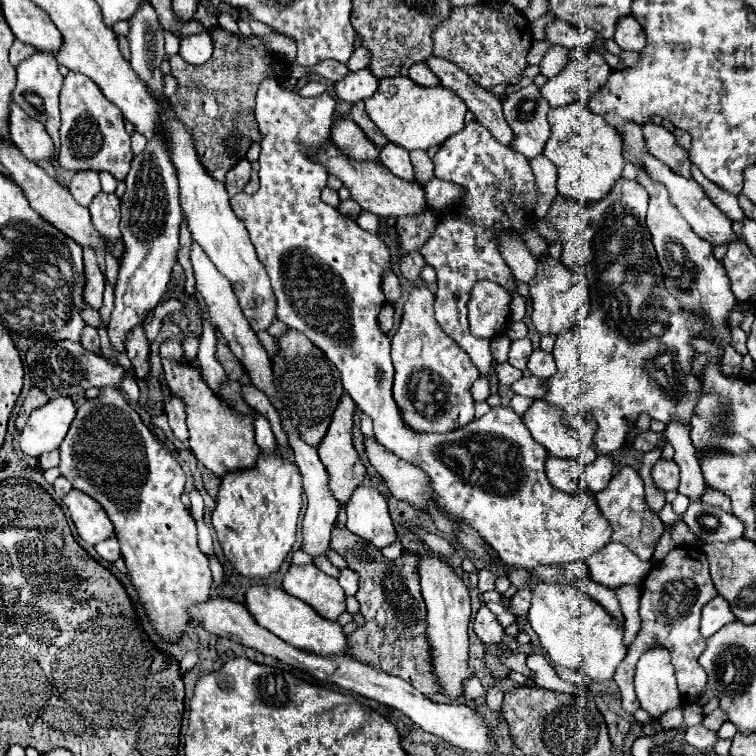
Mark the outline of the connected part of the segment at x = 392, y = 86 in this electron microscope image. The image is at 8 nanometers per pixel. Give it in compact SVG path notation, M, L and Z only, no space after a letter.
M386 77L380 81L378 91L364 101L370 119L376 127L388 137L388 141L414 151L414 149L430 149L434 145L442 145L450 135L458 133L464 127L466 105L464 101L452 93L450 89L438 87L422 87L416 85L410 77Z

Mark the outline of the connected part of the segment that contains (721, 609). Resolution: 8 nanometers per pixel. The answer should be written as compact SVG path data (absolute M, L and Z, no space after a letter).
M714 597L704 609L702 609L702 623L700 623L700 635L704 639L712 637L716 631L720 631L724 625L732 623L736 617L730 611L728 601L722 597Z

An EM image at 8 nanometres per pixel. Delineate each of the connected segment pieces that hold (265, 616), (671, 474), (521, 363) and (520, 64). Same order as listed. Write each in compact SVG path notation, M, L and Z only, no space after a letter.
M250 585L246 589L246 607L250 615L256 619L258 625L278 635L282 641L290 643L298 649L308 649L318 655L346 655L346 635L342 633L342 627L338 623L330 623L316 615L316 611L302 603L300 599L288 595L280 587L272 585Z
M660 459L652 469L652 479L658 489L662 491L676 491L678 489L678 465L674 461Z
M518 339L518 341L512 341L512 345L510 345L510 353L508 353L508 363L514 365L516 369L524 371L530 353L532 353L530 339Z
M482 1L474 7L456 7L434 33L434 55L456 63L480 87L490 89L498 83L518 85L522 71L528 67L526 55L532 47L532 31L526 17L510 3Z

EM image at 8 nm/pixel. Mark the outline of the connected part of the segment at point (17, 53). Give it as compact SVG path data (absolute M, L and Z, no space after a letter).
M14 41L14 45L10 47L10 63L16 67L20 61L24 61L26 57L34 55L38 49L32 49L32 45L24 45L20 41Z

